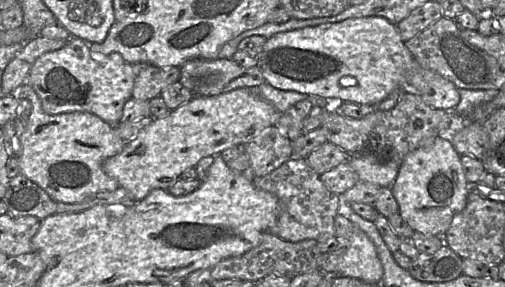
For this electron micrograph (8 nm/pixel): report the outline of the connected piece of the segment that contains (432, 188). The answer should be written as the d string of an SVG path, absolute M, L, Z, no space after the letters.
M450 134L438 136L429 146L417 148L407 154L391 186L399 206L399 214L408 225L416 232L437 237L444 236L452 218L464 209L471 189Z

